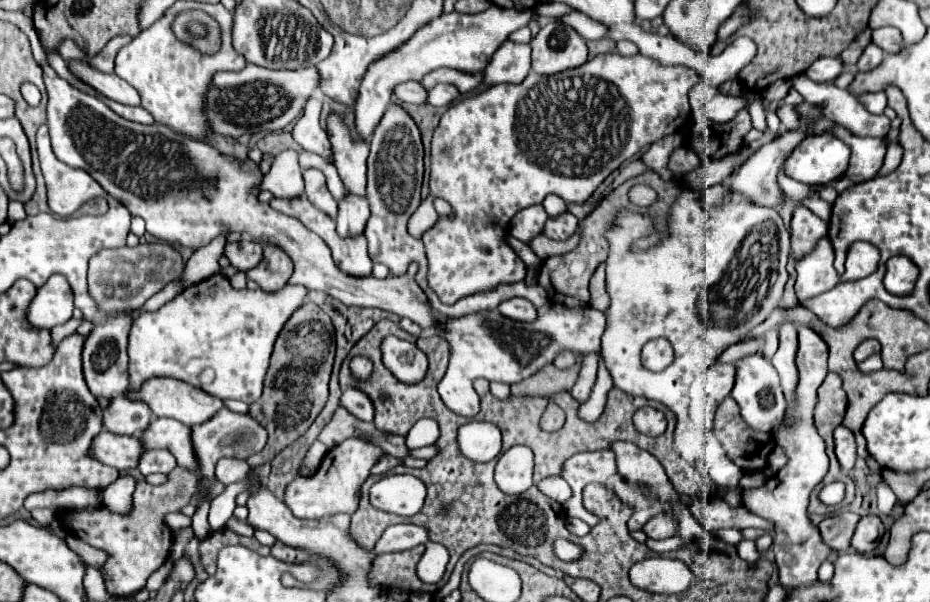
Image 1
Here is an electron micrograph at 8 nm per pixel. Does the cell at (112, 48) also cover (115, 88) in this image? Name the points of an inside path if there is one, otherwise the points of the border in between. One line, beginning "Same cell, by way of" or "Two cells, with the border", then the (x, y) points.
Two cells, with the border (88, 61), (88, 63), (92, 67), (94, 67), (94, 69), (98, 69), (98, 71), (103, 71), (104, 73), (111, 74), (114, 72)

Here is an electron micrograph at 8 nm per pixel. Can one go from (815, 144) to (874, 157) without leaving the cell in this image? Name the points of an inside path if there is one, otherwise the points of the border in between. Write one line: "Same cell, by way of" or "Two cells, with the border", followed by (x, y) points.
Two cells, with the border (809, 134), (820, 134), (821, 132), (832, 130), (836, 137), (839, 137), (850, 146), (851, 157), (845, 176)

